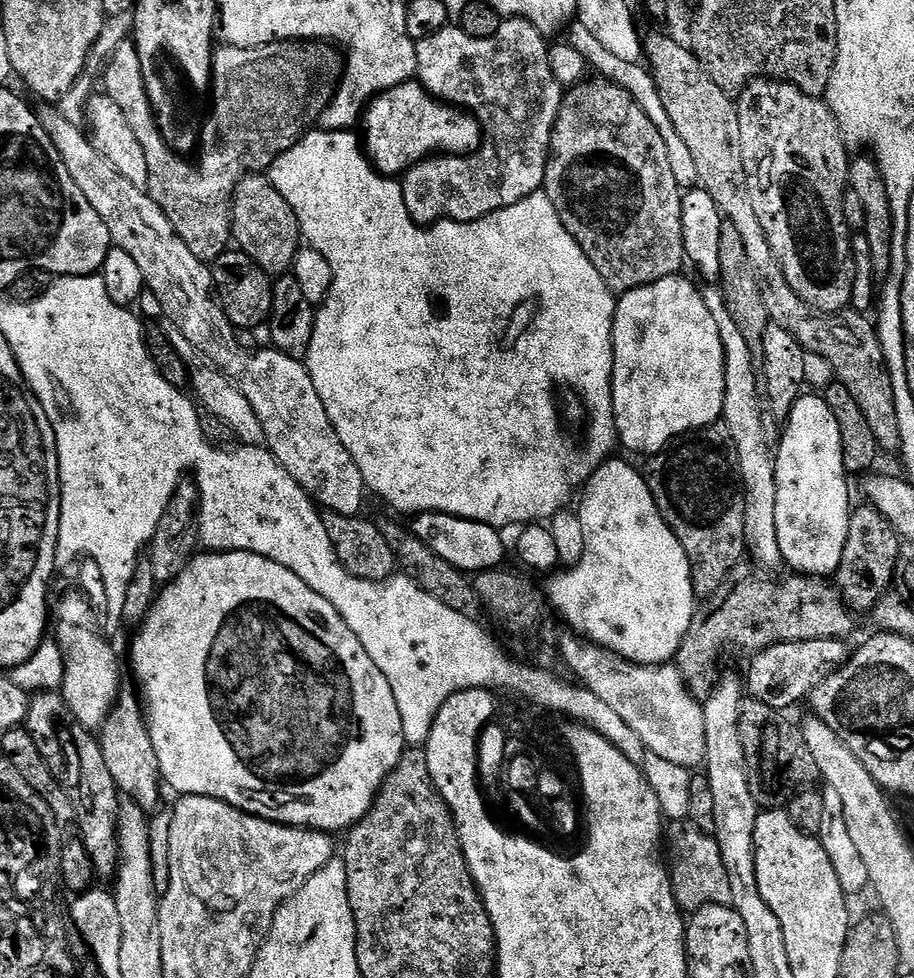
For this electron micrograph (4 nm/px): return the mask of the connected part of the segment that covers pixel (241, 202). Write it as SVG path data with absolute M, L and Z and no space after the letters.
M249 174L240 179L236 186L236 192L232 195L232 240L239 251L246 253L262 271L269 274L275 272L287 273L291 269L292 263L296 261L296 253L302 247L302 233L300 223L296 221L294 210L278 194L278 190L273 186L271 179L267 175Z

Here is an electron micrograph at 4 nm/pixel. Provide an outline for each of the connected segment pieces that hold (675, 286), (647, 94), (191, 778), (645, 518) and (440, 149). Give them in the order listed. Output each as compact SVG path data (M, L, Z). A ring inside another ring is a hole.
M684 274L664 276L660 280L651 280L623 293L616 301L616 313L612 319L612 366L610 369L612 381L612 416L616 419L616 435L619 443L624 443L632 452L648 452L655 454L663 450L673 440L691 433L693 430L704 430L707 424L712 424L724 415L724 347L718 326L712 317L712 311L706 306L704 293L695 288Z
M579 20L573 21L569 27L570 36L568 36L568 42L573 45L578 52L582 53L587 59L587 63L594 69L594 67L599 71L597 72L603 79L608 79L617 84L622 88L625 88L628 92L628 95L631 96L637 106L640 107L642 111L645 112L646 116L650 118L651 122L654 123L654 126L660 134L662 134L663 141L666 142L667 153L669 155L670 168L674 173L675 181L681 186L681 189L687 190L691 187L695 187L698 182L697 178L697 166L694 163L694 158L691 157L690 150L686 147L686 142L682 141L682 138L679 137L677 128L674 126L673 122L670 120L670 114L666 111L666 106L662 103L661 95L658 94L657 84L653 80L651 71L641 63L630 63L626 62L619 57L615 57L614 54L611 54L610 50L603 46L602 42L598 41L598 38L594 34L590 33L590 30L587 29Z
M208 550L203 554L205 556L193 555L176 579L155 597L132 640L132 672L140 683L138 695L160 763L161 781L180 796L209 796L264 820L282 818L283 823L295 828L311 828L329 834L336 834L339 828L351 829L372 809L384 779L395 770L406 751L402 718L390 682L386 682L382 670L378 670L370 654L366 654L362 642L358 642L354 630L346 626L338 610L334 610L322 594L310 590L298 574L253 552Z
M612 459L597 464L579 493L585 552L577 564L551 577L556 583L551 607L564 615L575 633L586 630L589 640L596 636L590 618L602 616L604 626L610 618L610 634L624 638L621 656L636 664L664 666L675 657L698 612L692 567L682 542L662 518L641 469L639 472L624 460ZM618 620L624 626L622 622L616 626Z
M419 82L396 85L373 97L363 111L363 126L362 147L368 159L372 161L372 167L377 172L393 178L399 177L407 172L409 168L419 165L421 160L433 154L475 152L479 148L482 139L480 121L473 116L471 111L444 103L443 100L430 95L423 84Z

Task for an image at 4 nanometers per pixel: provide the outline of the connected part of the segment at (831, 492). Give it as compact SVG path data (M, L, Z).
M797 395L790 408L784 424L780 442L774 452L775 490L774 524L779 550L786 566L800 574L817 575L826 568L830 572L840 567L844 552L845 540L848 537L848 526L852 522L852 501L848 494L844 451L841 448L841 434L838 432L838 418L826 406L823 395Z

